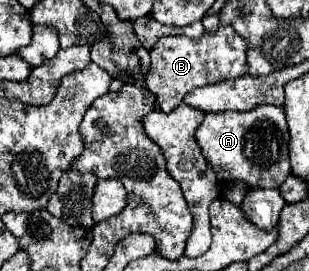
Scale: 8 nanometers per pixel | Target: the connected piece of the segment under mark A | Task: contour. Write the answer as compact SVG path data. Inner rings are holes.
M260 105L252 111L206 114L194 137L218 181L238 179L246 181L250 187L280 187L282 181L292 173L288 157L288 125L280 107Z

